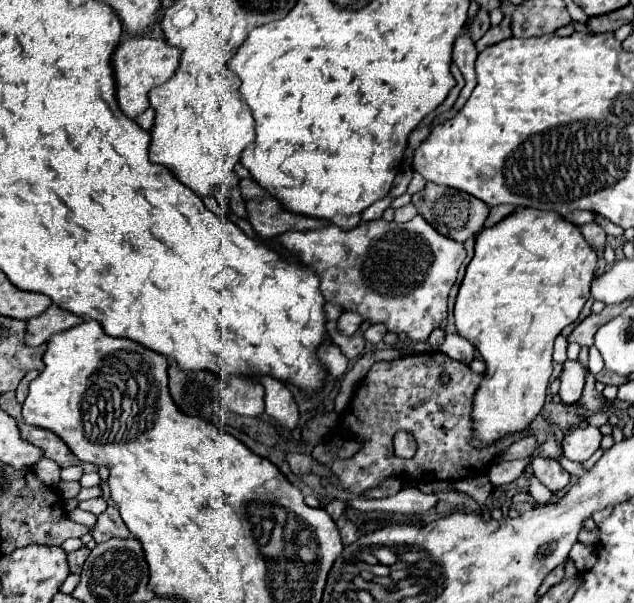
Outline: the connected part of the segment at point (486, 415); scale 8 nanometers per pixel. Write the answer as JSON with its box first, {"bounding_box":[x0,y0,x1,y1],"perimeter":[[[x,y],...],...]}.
{"bounding_box":[454,209,596,447],"perimeter":[[[518,209],[498,225],[476,237],[474,259],[466,267],[460,285],[454,317],[456,331],[468,339],[486,363],[484,379],[472,401],[472,447],[488,447],[508,435],[526,431],[540,413],[552,375],[552,345],[560,331],[574,323],[590,297],[590,283],[596,269],[596,253],[576,225],[552,211]]]}

